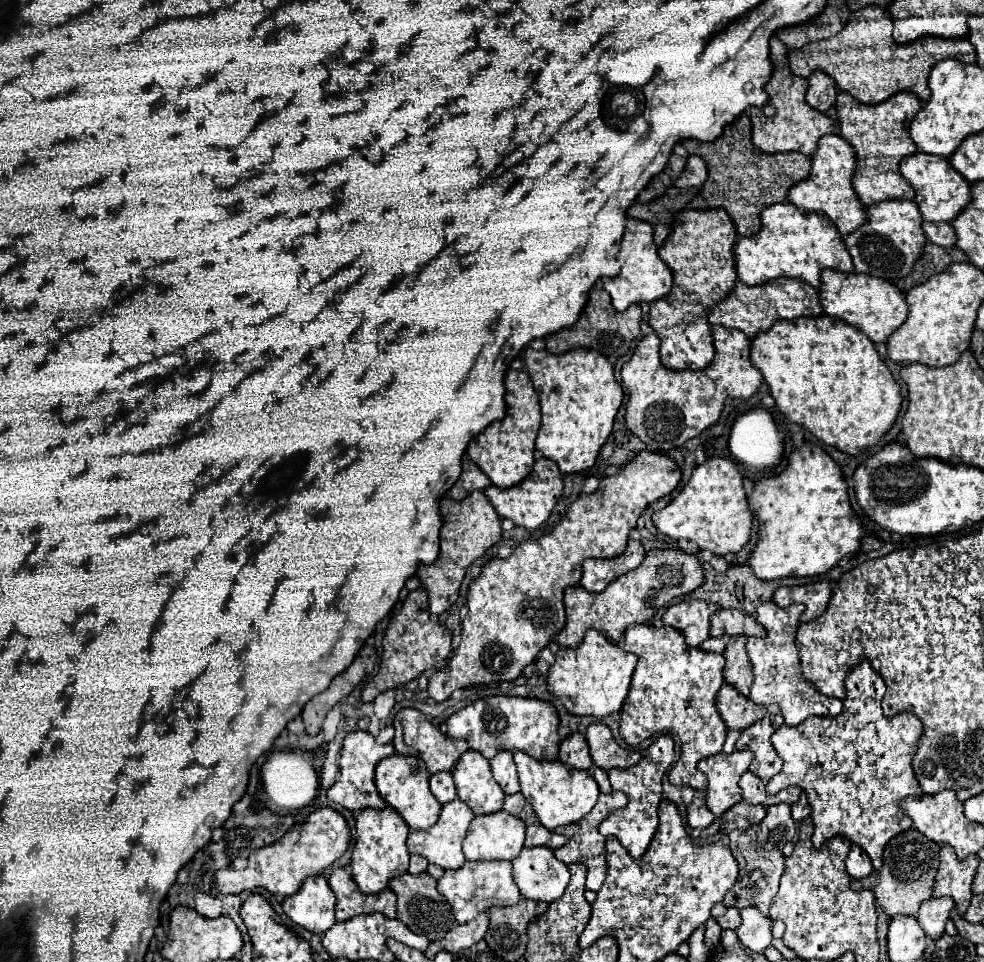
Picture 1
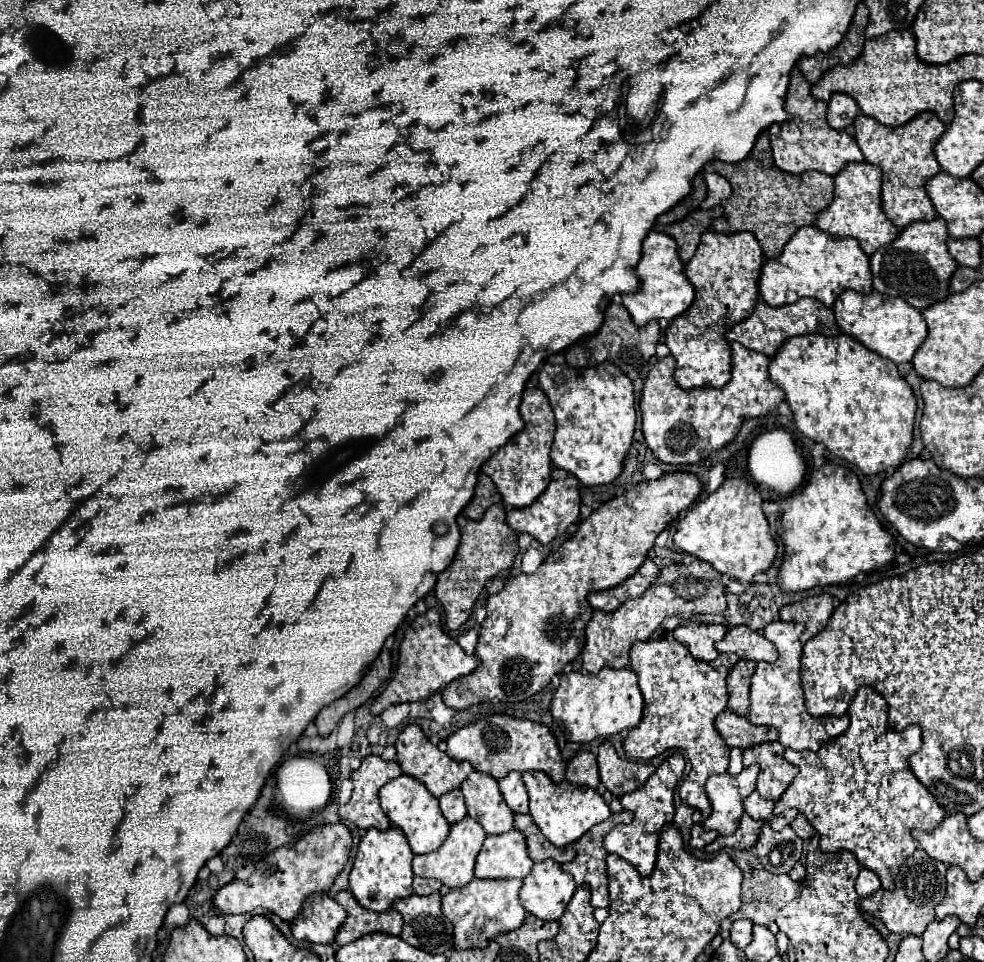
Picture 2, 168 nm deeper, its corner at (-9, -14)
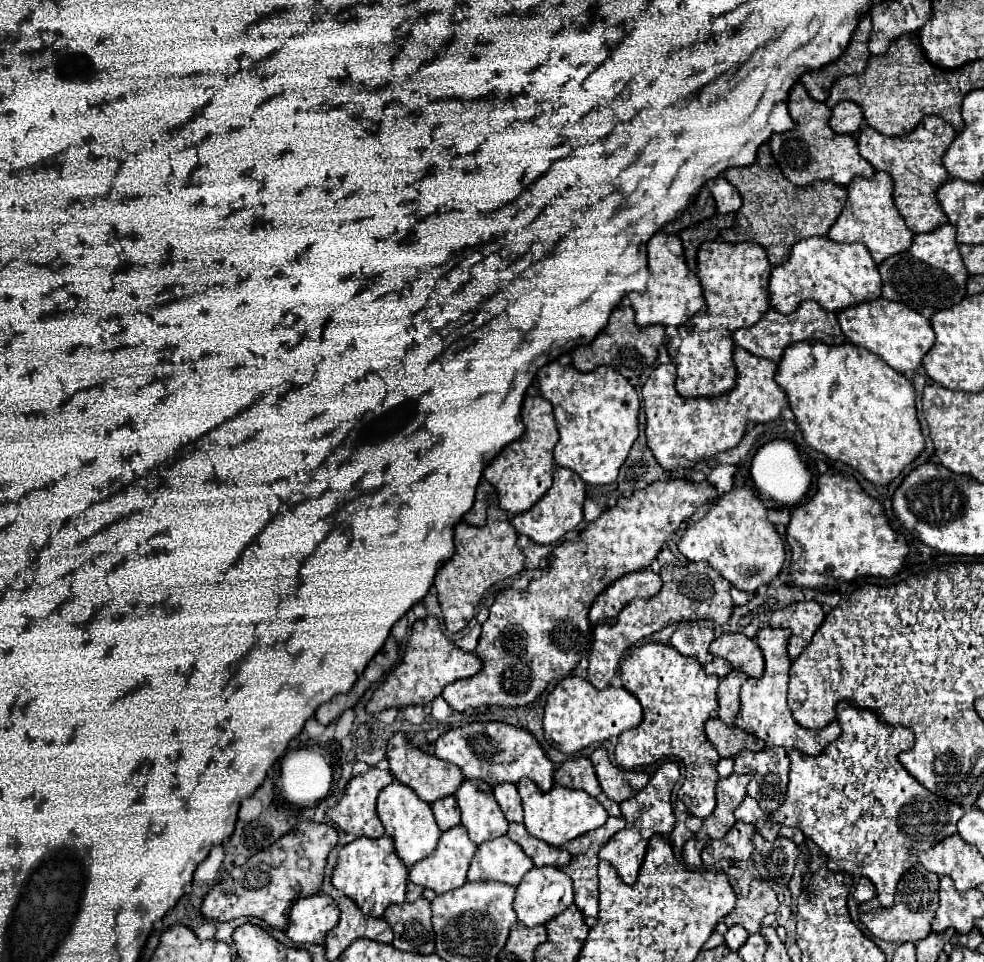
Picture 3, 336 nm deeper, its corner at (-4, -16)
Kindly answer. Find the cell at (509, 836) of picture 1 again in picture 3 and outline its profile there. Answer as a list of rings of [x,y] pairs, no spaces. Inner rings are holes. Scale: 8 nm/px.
[[[500,836],[478,846],[468,868],[468,880],[496,880],[516,886],[530,868],[534,868],[534,864],[522,848],[508,836]]]

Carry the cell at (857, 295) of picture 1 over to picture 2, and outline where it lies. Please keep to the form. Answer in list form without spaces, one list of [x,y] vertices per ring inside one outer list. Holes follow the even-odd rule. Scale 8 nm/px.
[[[845,290],[837,298],[833,312],[837,318],[837,326],[843,334],[853,336],[865,348],[893,360],[895,364],[911,362],[913,354],[917,352],[917,346],[921,346],[927,338],[927,324],[917,308],[909,306],[903,298],[889,298],[875,290],[869,294]]]

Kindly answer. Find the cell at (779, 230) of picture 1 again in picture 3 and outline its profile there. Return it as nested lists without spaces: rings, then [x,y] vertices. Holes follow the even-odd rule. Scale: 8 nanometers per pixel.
[[[826,236],[804,238],[794,244],[788,262],[774,266],[770,274],[770,304],[780,314],[790,314],[804,300],[818,302],[828,312],[840,312],[852,304],[876,300],[882,280],[876,262],[868,256],[864,244],[838,244]]]

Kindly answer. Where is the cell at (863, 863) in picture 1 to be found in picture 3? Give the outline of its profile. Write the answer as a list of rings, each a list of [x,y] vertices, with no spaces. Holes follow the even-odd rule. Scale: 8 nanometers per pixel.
[[[866,876],[858,878],[856,890],[854,890],[854,898],[856,898],[858,902],[868,902],[868,900],[872,900],[874,896],[876,896],[876,888],[874,888],[874,884],[870,882],[870,878],[866,878]]]

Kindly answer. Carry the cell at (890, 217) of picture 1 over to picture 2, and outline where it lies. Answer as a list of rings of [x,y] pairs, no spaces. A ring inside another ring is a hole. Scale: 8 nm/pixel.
[[[935,218],[931,222],[915,222],[899,234],[895,242],[887,246],[887,250],[877,250],[871,256],[873,270],[873,288],[887,296],[897,296],[909,302],[911,306],[925,310],[941,300],[945,300],[951,290],[949,282],[953,272],[957,270],[957,260],[947,250],[947,224],[943,218]]]

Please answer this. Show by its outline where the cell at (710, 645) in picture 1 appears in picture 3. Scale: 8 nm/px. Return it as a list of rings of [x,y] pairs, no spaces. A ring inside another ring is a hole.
[[[714,658],[710,664],[704,666],[704,672],[706,674],[714,674],[714,676],[720,676],[720,678],[726,676],[730,670],[732,670],[732,666],[724,658]]]

